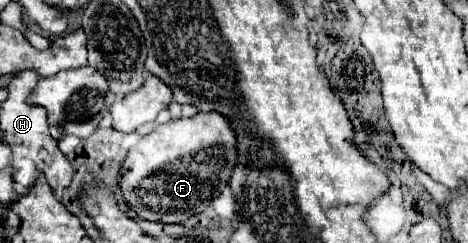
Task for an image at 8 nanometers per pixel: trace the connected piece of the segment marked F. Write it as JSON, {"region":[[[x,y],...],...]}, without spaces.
{"region":[[[198,112],[190,118],[180,118],[176,122],[164,124],[152,134],[148,134],[140,144],[136,144],[124,160],[122,192],[126,202],[138,212],[144,220],[156,222],[184,222],[190,216],[204,212],[212,200],[228,184],[228,176],[238,164],[238,136],[230,120],[220,112]]]}

